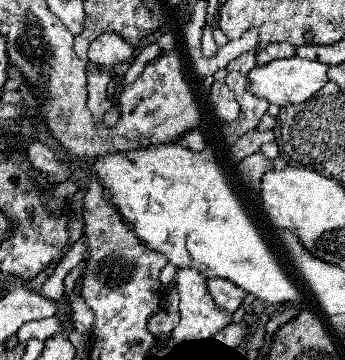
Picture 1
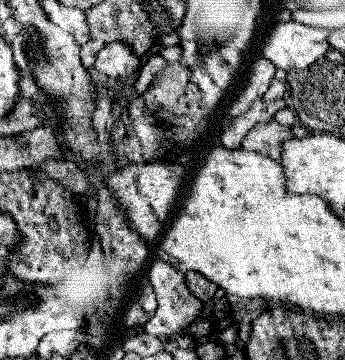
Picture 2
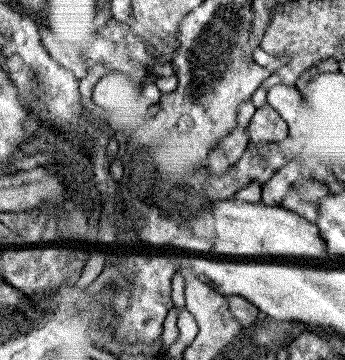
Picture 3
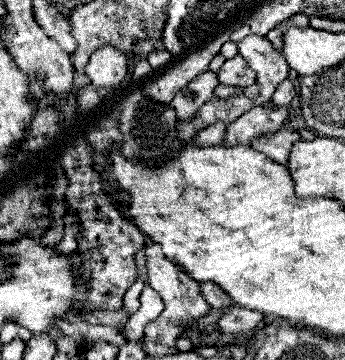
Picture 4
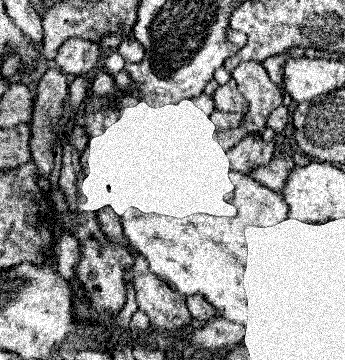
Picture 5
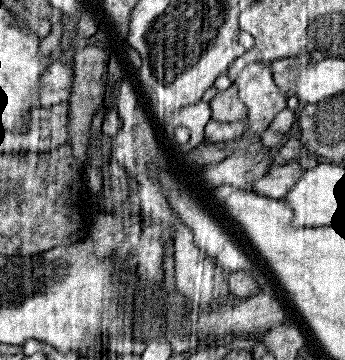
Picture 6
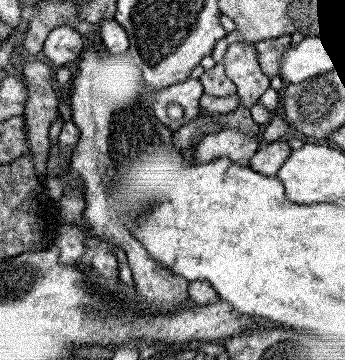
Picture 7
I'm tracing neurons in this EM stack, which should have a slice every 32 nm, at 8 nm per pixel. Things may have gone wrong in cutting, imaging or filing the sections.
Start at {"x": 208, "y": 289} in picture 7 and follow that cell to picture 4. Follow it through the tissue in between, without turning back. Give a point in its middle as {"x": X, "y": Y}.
{"x": 216, "y": 297}

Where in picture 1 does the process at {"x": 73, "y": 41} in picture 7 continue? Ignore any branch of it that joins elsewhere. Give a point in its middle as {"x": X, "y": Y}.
{"x": 109, "y": 49}

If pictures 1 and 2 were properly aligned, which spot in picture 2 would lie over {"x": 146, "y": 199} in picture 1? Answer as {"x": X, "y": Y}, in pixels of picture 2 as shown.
{"x": 149, "y": 214}

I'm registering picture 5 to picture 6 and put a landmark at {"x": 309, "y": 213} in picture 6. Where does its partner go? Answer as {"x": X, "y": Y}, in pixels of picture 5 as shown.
{"x": 305, "y": 209}

